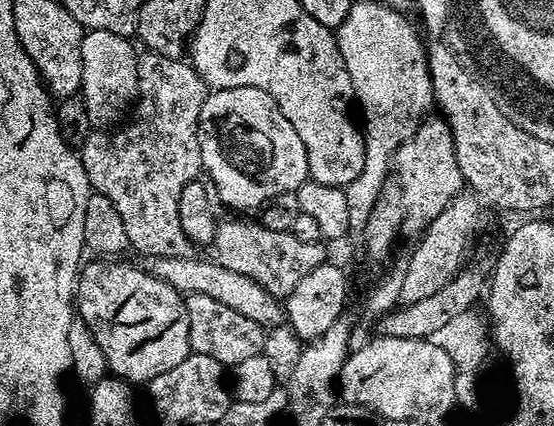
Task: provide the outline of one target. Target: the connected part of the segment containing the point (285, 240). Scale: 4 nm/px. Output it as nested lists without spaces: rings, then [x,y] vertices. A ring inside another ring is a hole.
[[[232,217],[219,224],[216,229],[216,241],[214,244],[215,262],[221,263],[233,273],[240,273],[242,277],[248,277],[258,281],[266,289],[266,293],[277,297],[287,297],[310,273],[312,269],[318,269],[318,265],[326,262],[323,242],[310,244],[298,241],[291,231],[275,231],[266,229],[259,221],[250,220],[248,217]]]

